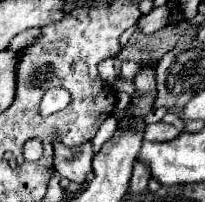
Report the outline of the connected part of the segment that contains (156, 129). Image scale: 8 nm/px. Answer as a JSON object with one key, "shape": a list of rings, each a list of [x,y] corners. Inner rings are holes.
{"shape":[[[157,121],[157,123],[149,123],[147,129],[145,129],[145,139],[147,141],[171,141],[179,135],[177,127],[173,125],[167,125],[163,121]]]}

